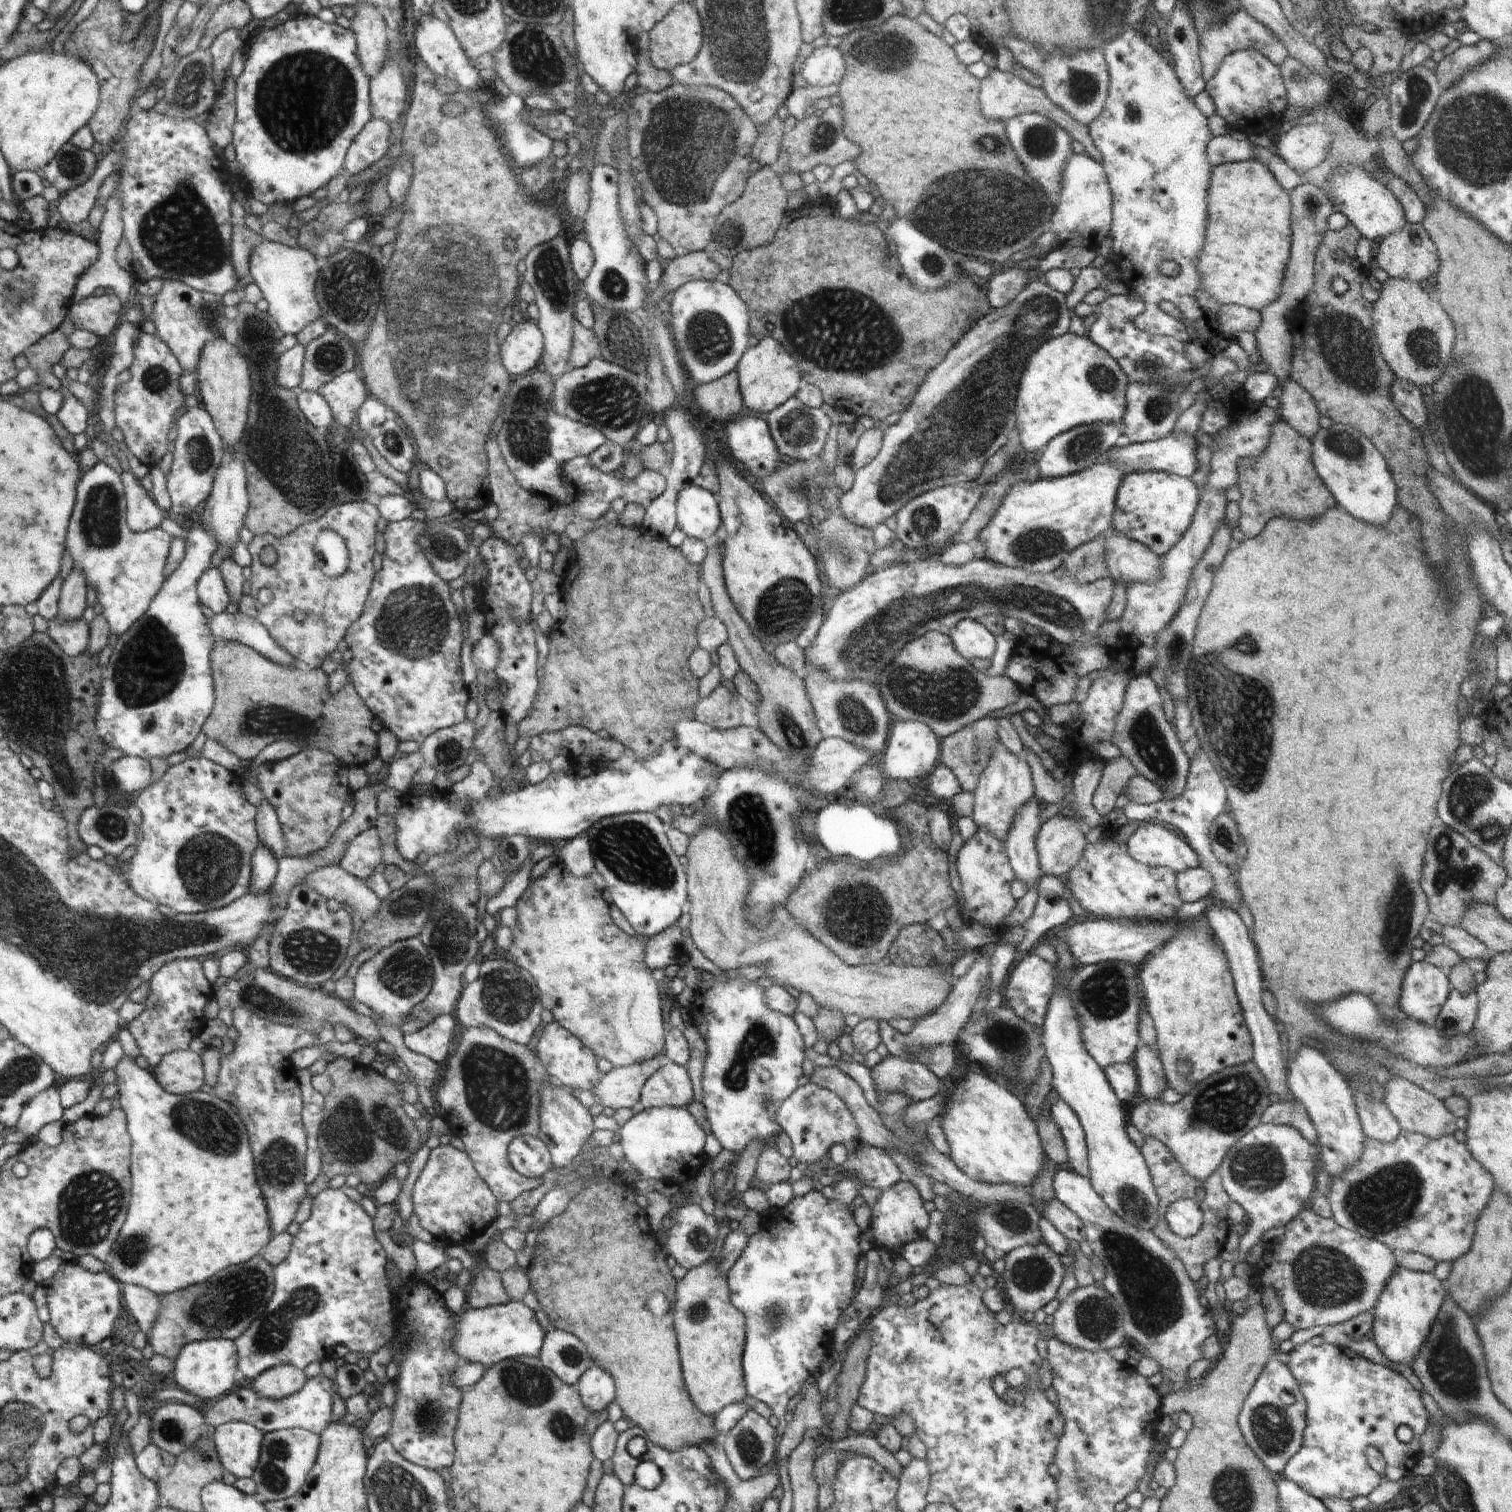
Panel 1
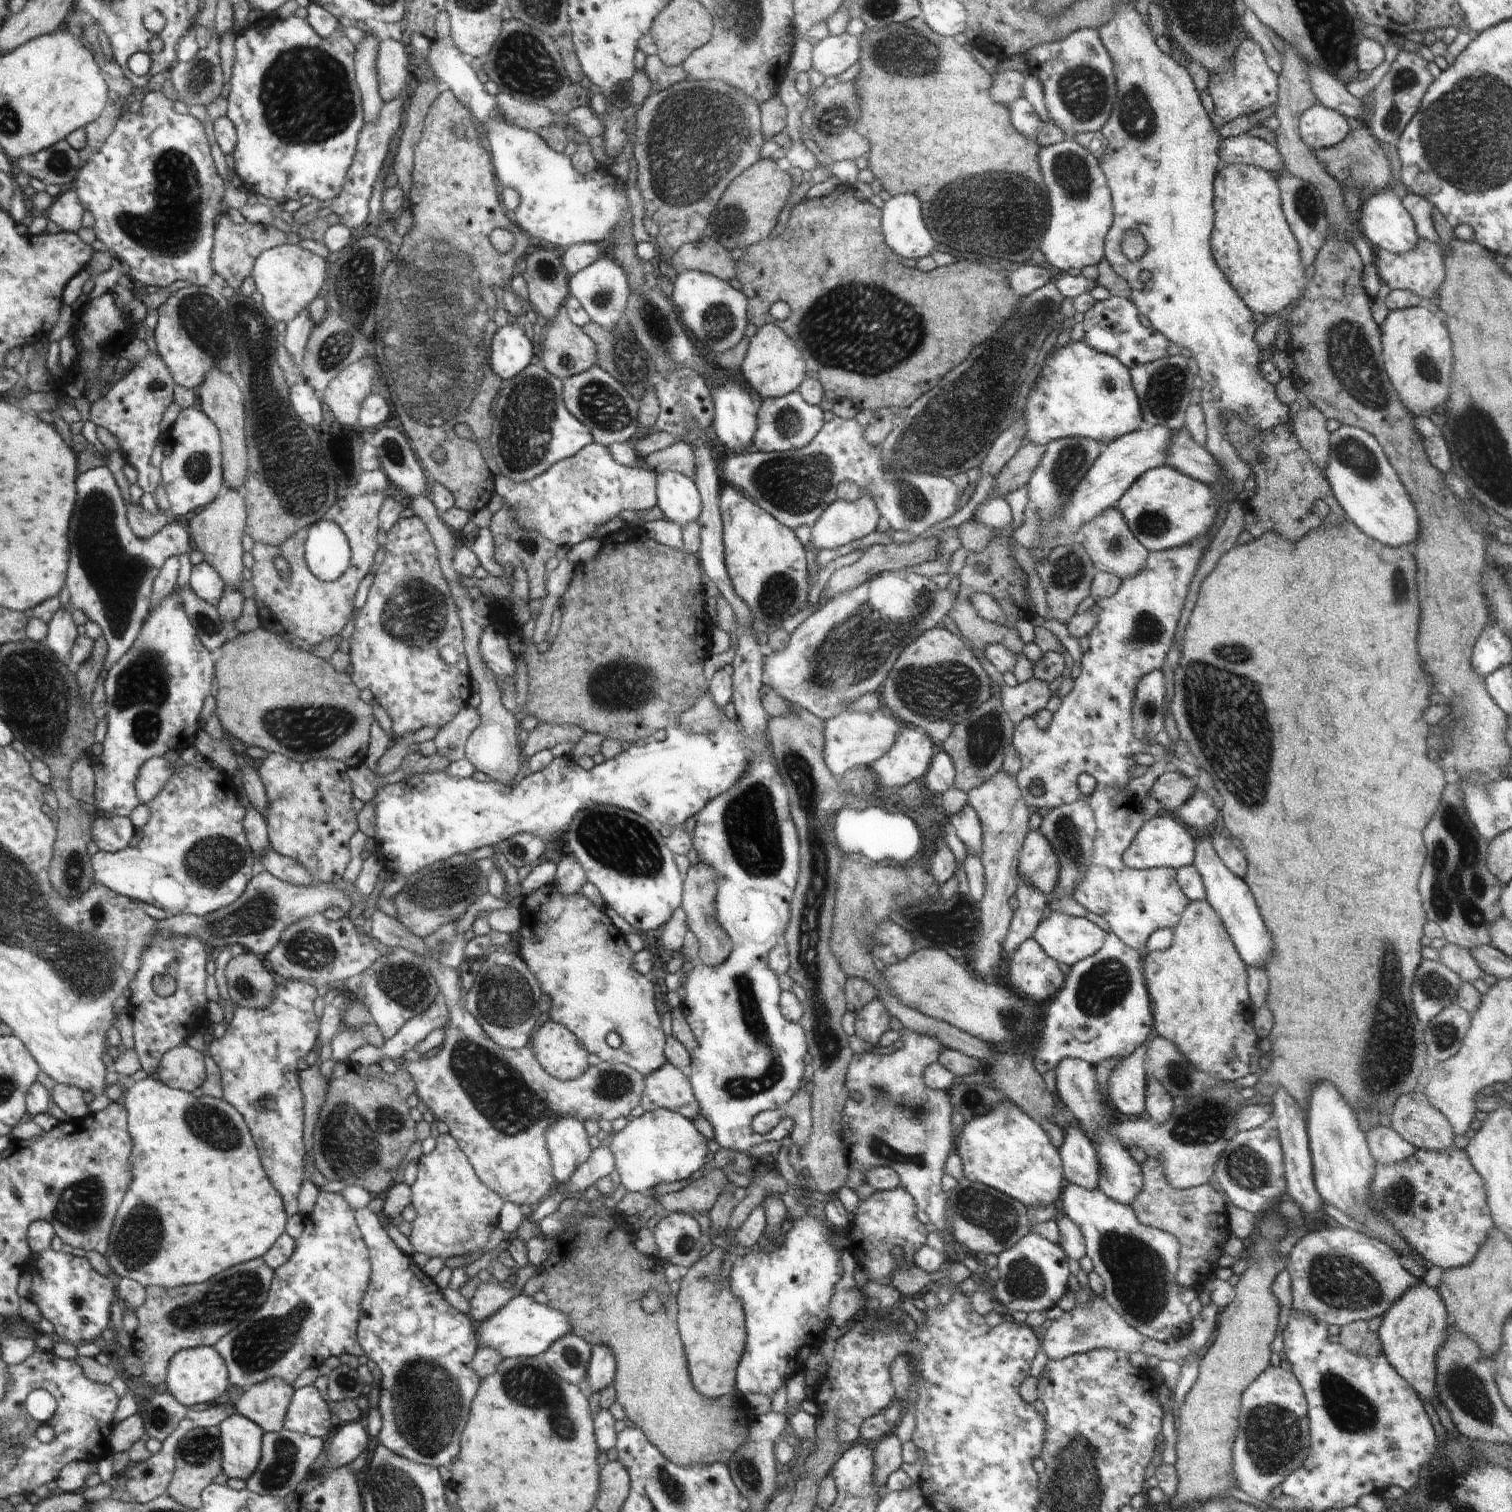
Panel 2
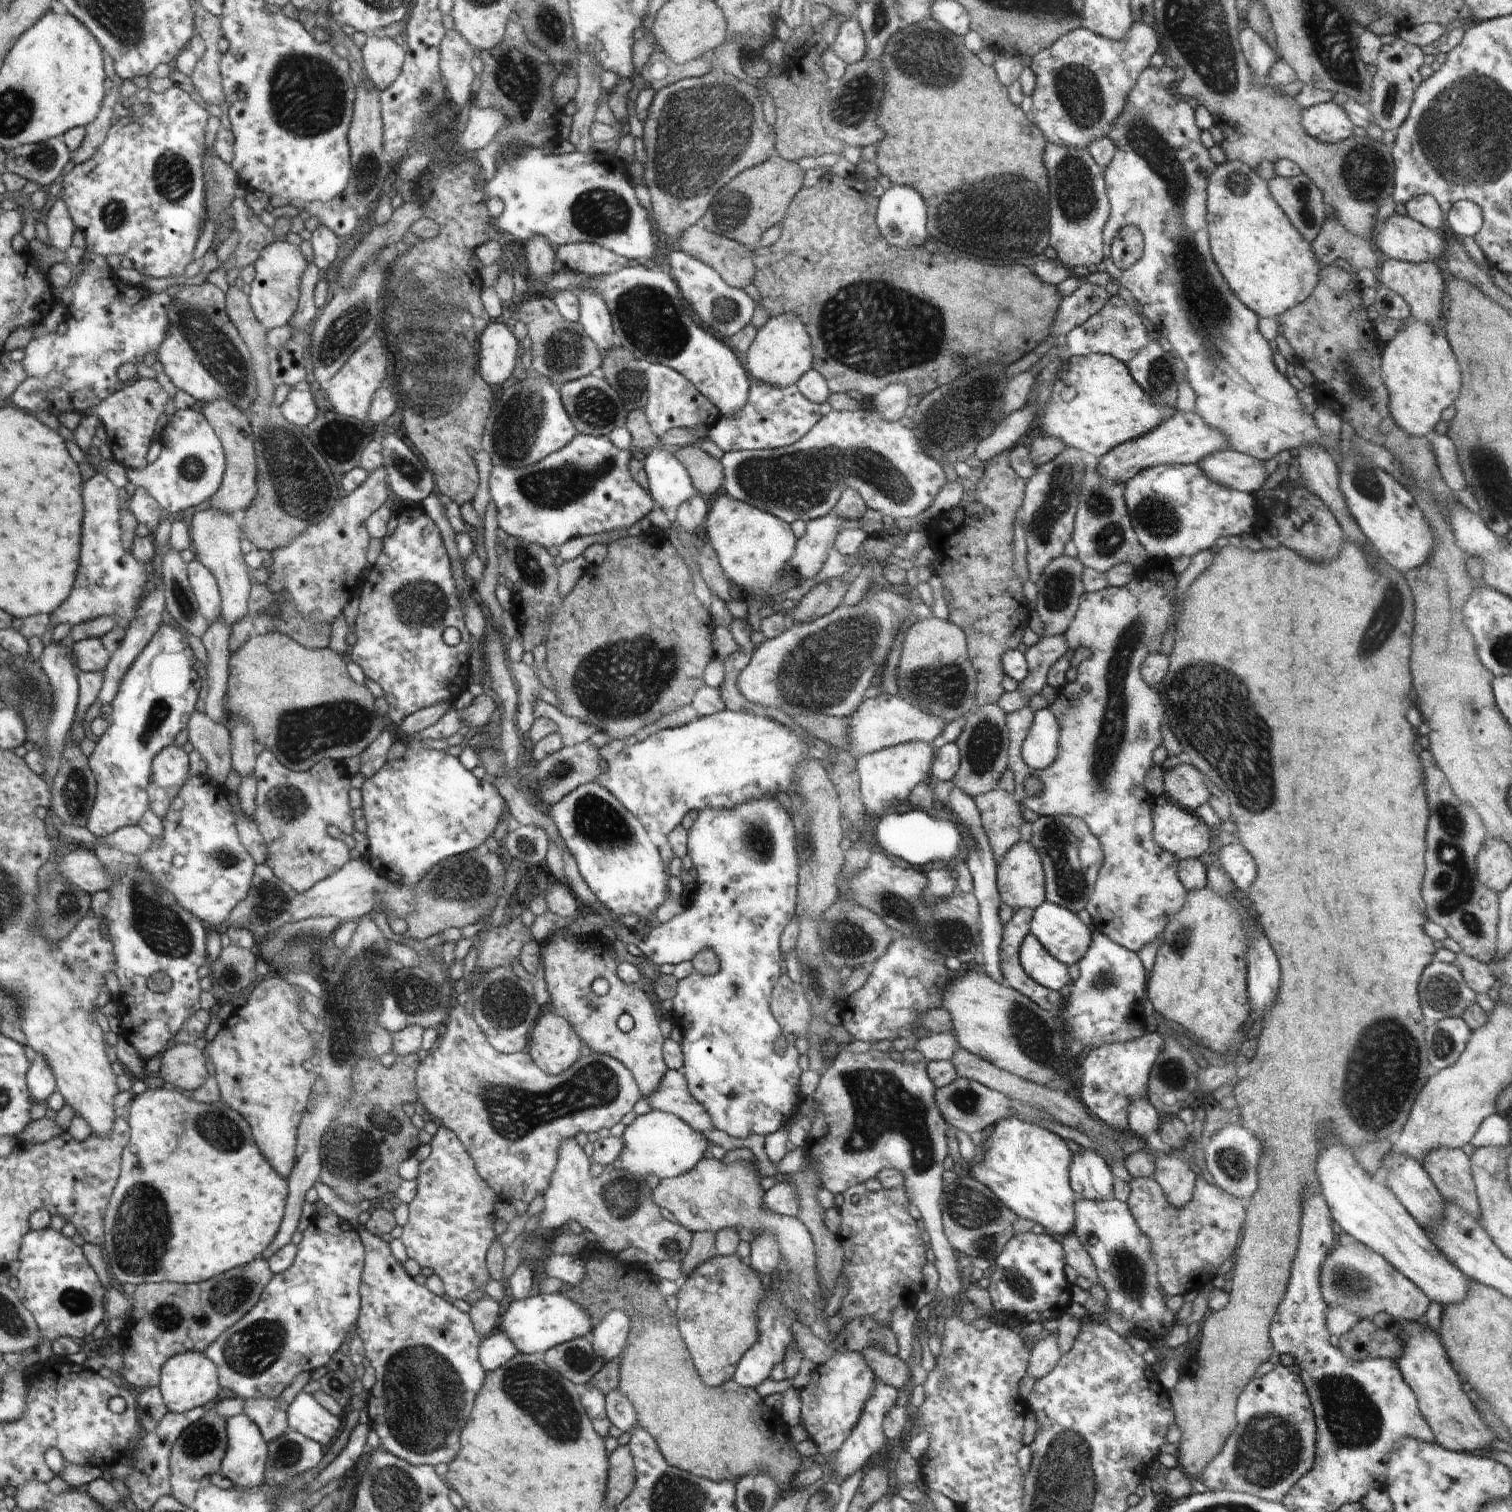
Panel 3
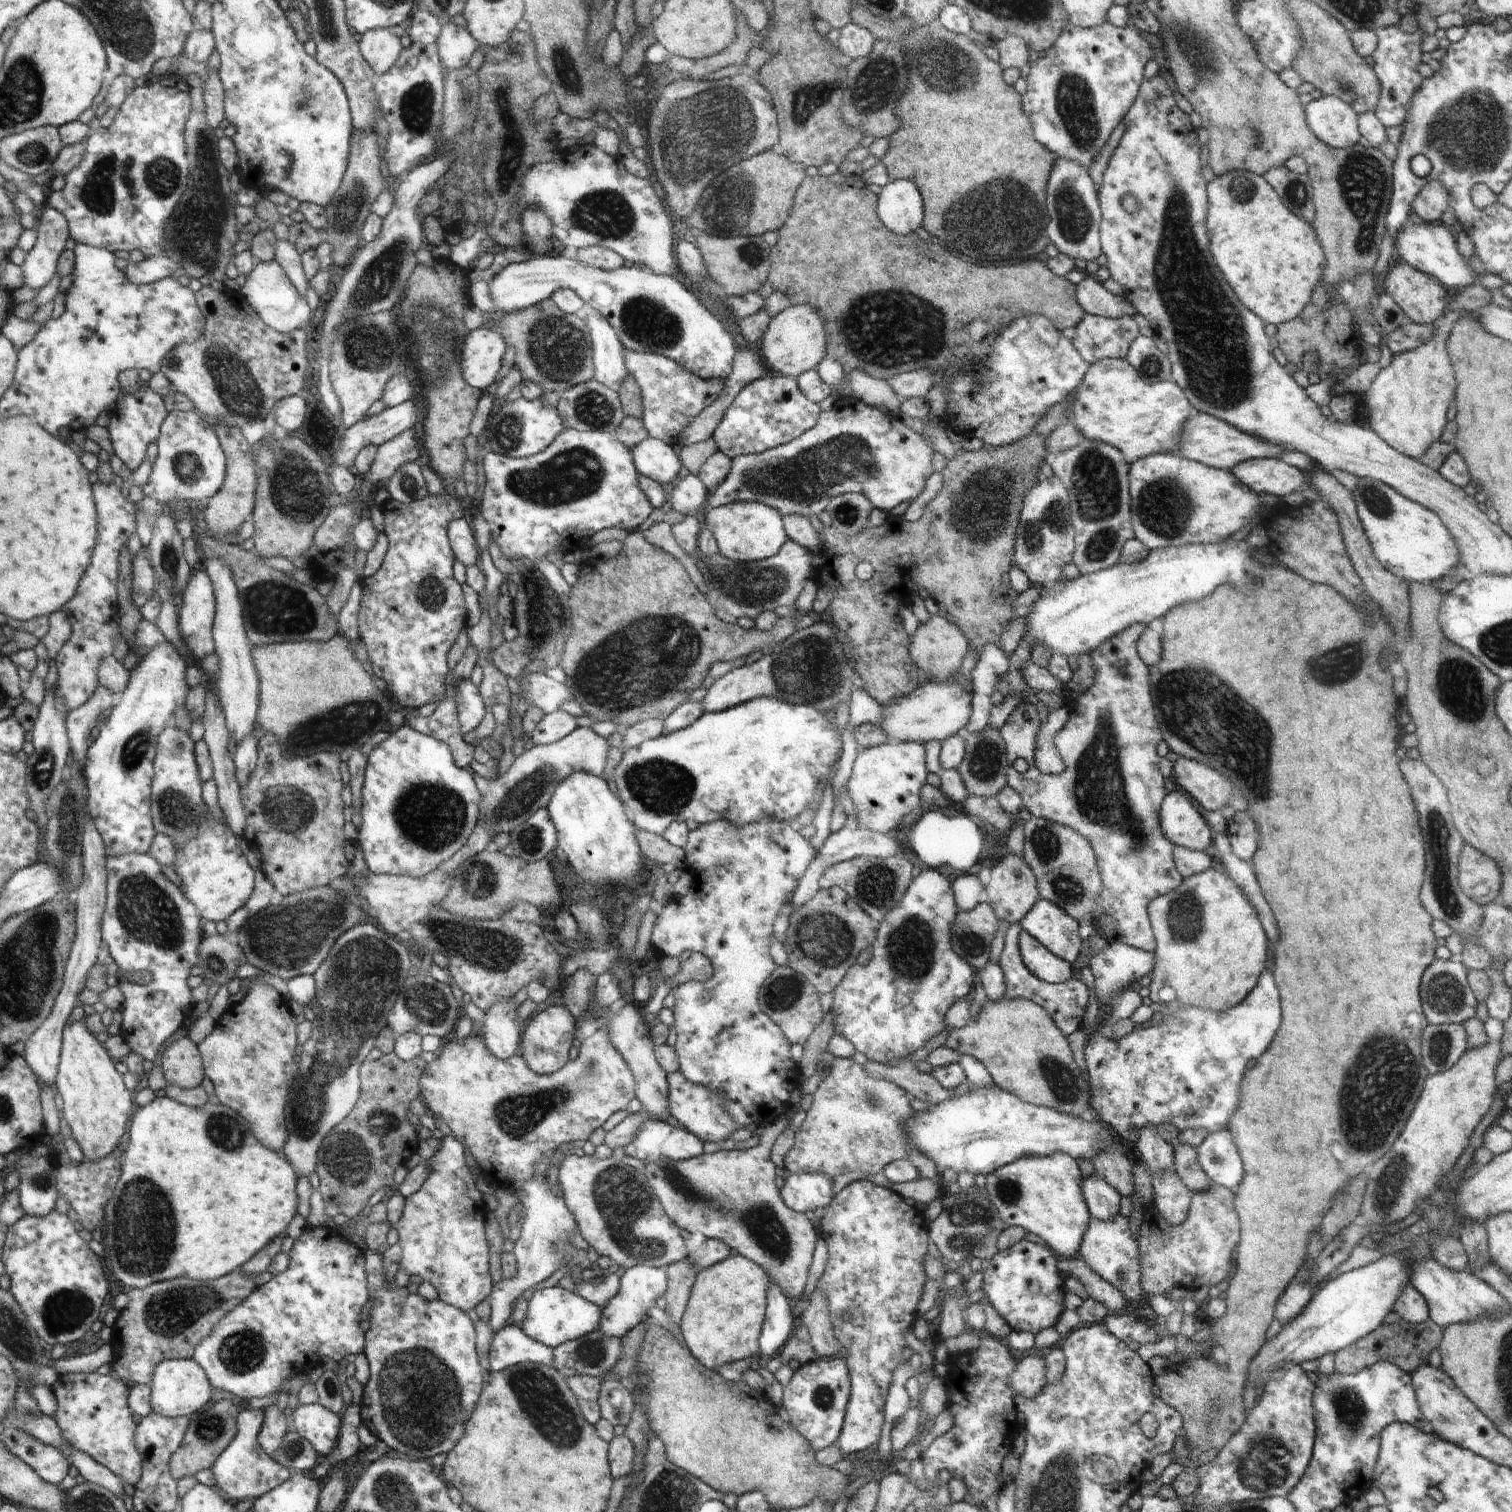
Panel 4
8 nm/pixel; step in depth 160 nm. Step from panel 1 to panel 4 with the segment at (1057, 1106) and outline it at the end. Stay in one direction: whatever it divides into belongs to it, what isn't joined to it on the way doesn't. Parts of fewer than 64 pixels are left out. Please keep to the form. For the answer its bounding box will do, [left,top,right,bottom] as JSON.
[1081,1173,1120,1221]

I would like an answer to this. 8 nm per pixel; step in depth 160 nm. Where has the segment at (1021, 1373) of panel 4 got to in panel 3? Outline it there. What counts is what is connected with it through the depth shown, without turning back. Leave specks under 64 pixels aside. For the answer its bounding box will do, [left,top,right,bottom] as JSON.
[1026,1334,1062,1381]

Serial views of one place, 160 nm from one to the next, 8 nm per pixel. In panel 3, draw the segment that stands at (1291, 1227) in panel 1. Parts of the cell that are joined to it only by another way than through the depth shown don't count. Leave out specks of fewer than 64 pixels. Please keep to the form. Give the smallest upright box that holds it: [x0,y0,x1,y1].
[1320,1242,1430,1322]

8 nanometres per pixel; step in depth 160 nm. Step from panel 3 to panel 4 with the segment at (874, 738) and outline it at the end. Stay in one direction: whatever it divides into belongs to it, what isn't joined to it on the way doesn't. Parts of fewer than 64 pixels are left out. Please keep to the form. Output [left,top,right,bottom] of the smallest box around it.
[878,683,970,744]

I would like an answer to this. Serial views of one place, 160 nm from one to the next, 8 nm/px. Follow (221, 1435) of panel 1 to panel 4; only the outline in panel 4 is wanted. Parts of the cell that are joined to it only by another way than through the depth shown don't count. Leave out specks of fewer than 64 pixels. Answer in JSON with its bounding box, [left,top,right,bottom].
[212,1409,291,1502]

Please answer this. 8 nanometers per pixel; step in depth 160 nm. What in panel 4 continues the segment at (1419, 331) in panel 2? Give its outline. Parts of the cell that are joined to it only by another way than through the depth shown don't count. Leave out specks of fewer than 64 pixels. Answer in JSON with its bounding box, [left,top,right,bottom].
[1361,308,1460,460]

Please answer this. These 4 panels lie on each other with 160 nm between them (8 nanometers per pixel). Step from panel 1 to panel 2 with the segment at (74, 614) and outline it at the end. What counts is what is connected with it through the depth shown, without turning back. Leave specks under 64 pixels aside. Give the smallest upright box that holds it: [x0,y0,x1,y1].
[47,603,78,669]

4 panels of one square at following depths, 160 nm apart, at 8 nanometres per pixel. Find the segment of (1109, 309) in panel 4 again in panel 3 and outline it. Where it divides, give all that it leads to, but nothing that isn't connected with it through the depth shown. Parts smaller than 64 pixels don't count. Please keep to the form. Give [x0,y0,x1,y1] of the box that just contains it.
[1040,279,1110,344]

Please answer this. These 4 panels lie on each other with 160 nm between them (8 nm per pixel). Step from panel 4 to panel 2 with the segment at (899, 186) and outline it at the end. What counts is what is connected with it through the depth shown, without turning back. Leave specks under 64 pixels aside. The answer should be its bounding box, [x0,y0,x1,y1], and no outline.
[880,194,936,258]

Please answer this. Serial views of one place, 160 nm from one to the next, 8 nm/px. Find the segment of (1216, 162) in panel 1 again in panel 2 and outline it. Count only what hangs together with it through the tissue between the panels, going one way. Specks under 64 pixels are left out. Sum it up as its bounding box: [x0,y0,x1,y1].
[1218,135,1286,177]

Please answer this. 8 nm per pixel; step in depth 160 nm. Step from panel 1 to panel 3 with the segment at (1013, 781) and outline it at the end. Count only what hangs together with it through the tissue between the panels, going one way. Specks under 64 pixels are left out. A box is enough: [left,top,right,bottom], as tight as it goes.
[973,788,1024,862]

